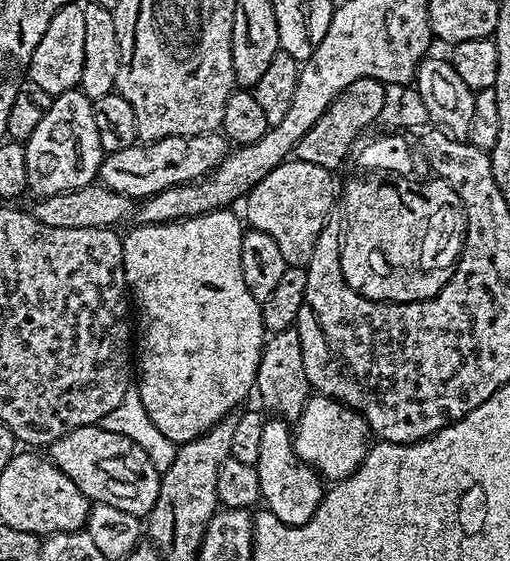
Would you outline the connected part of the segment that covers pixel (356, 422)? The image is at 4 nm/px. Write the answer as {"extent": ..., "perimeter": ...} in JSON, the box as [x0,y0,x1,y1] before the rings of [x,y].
{"extent":[292,393,372,481],"perimeter":[[[314,393],[304,405],[304,413],[300,413],[296,420],[292,442],[294,452],[302,458],[303,463],[313,467],[323,480],[337,481],[347,479],[358,470],[372,446],[372,432],[359,411],[353,411],[345,403],[337,403],[327,395]]]}

